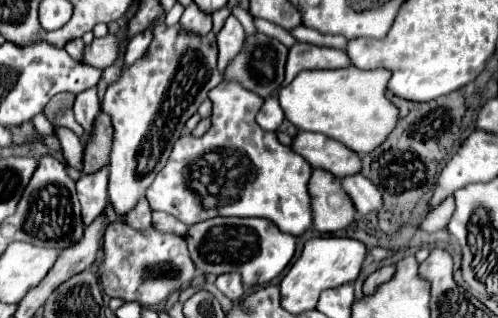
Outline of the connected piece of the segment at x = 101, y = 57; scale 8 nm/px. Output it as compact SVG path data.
M104 36L104 38L94 38L92 44L84 46L82 62L94 68L108 68L118 56L122 56L122 42L114 36Z

